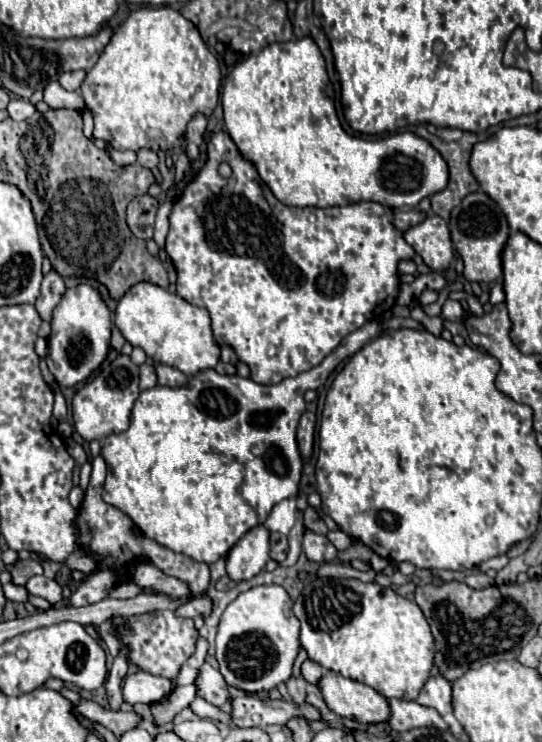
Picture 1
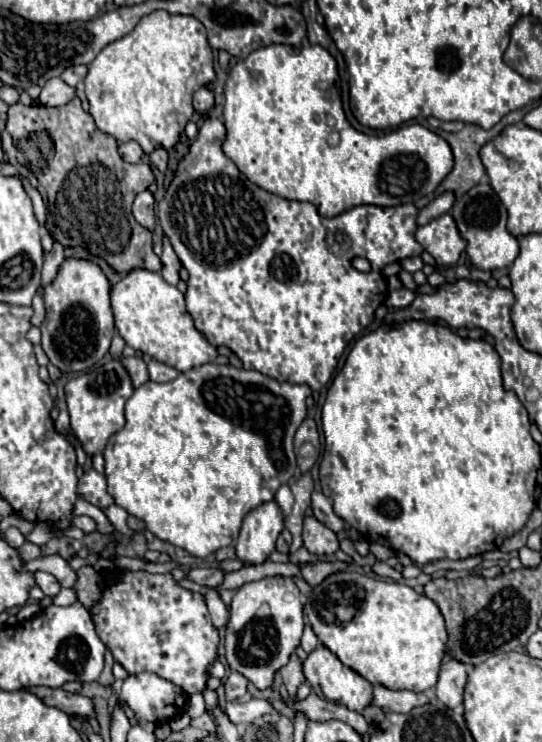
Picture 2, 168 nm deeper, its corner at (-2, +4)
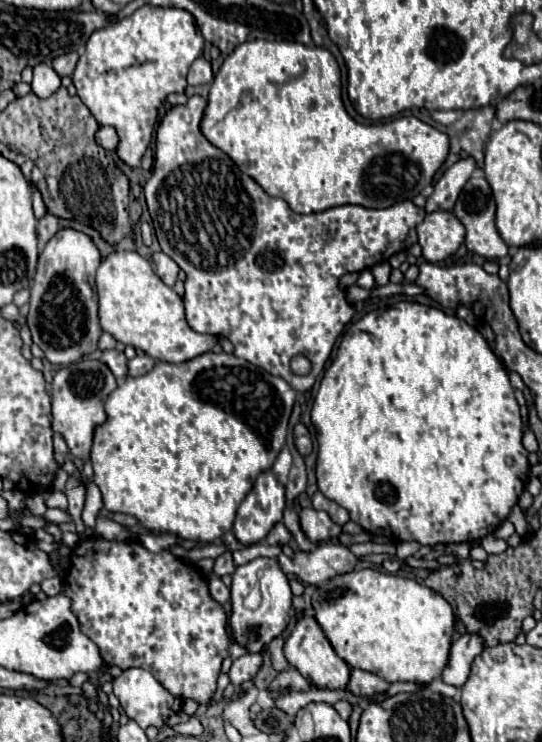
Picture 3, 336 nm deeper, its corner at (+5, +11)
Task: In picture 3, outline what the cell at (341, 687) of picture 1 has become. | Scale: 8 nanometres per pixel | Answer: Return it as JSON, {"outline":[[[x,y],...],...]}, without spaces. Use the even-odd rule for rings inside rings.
{"outline":[[[305,615],[301,623],[295,625],[293,633],[285,641],[285,657],[291,667],[295,667],[305,679],[311,681],[317,689],[347,689],[349,685],[349,665],[333,651],[329,639],[323,635],[319,623]]]}

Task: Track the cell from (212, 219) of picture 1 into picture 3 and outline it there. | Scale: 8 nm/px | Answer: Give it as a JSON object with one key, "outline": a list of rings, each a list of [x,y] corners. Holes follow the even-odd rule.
{"outline":[[[193,95],[187,105],[177,105],[163,117],[157,129],[155,169],[143,187],[163,253],[187,273],[183,295],[187,325],[197,333],[229,339],[237,357],[283,377],[295,391],[309,391],[325,369],[343,327],[357,313],[345,299],[339,279],[345,271],[363,271],[415,245],[415,225],[423,221],[425,211],[413,201],[401,201],[389,209],[341,205],[321,213],[295,213],[283,199],[267,195],[227,153],[205,139],[201,133],[205,107],[207,101]],[[297,355],[311,361],[313,369],[309,375],[295,375],[291,371],[291,359]]]}

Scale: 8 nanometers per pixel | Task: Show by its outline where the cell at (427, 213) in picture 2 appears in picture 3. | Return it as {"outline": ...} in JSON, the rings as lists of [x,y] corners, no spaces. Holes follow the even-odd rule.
{"outline":[[[463,159],[463,161],[457,161],[453,167],[449,167],[443,173],[443,177],[435,183],[435,191],[425,203],[425,213],[433,213],[439,209],[451,211],[463,185],[467,183],[467,179],[471,177],[473,171],[475,171],[473,159]]]}

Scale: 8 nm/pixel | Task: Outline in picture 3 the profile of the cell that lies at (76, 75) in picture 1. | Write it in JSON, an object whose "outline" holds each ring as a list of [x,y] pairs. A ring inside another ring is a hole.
{"outline":[[[67,53],[67,55],[61,55],[53,61],[53,69],[57,71],[59,77],[69,77],[77,65],[77,59],[79,55],[77,53]]]}

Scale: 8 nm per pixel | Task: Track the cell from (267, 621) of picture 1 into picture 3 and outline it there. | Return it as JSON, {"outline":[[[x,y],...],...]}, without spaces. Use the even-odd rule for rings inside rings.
{"outline":[[[259,557],[259,559],[249,561],[243,567],[237,567],[235,573],[233,573],[233,585],[231,585],[231,607],[233,607],[231,617],[229,617],[231,637],[237,641],[237,645],[245,647],[249,653],[261,653],[289,625],[291,605],[293,605],[293,593],[291,593],[291,587],[289,587],[289,579],[283,575],[277,559]],[[257,577],[259,577],[263,601],[261,601],[259,609],[249,611],[249,609],[243,607],[243,599],[249,595],[251,587],[257,583]]]}

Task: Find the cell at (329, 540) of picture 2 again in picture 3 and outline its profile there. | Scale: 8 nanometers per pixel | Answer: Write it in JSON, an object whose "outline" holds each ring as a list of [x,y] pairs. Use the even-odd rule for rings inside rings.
{"outline":[[[313,507],[299,511],[299,523],[311,543],[325,543],[341,533],[341,527],[333,523],[325,511],[317,511]]]}

